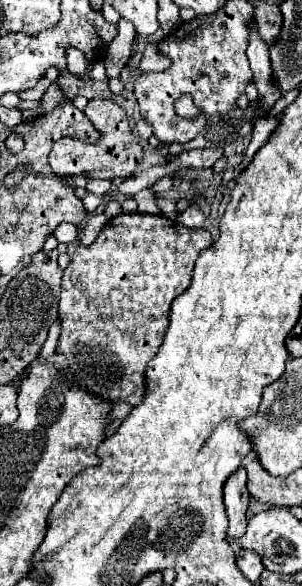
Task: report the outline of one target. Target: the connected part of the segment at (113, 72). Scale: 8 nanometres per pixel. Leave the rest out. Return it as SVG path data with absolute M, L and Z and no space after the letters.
M121 17L119 23L119 33L115 37L115 41L107 47L107 55L105 55L105 69L107 69L107 77L119 77L121 69L129 63L129 53L131 53L131 41L135 37L135 27L131 25L129 19Z

